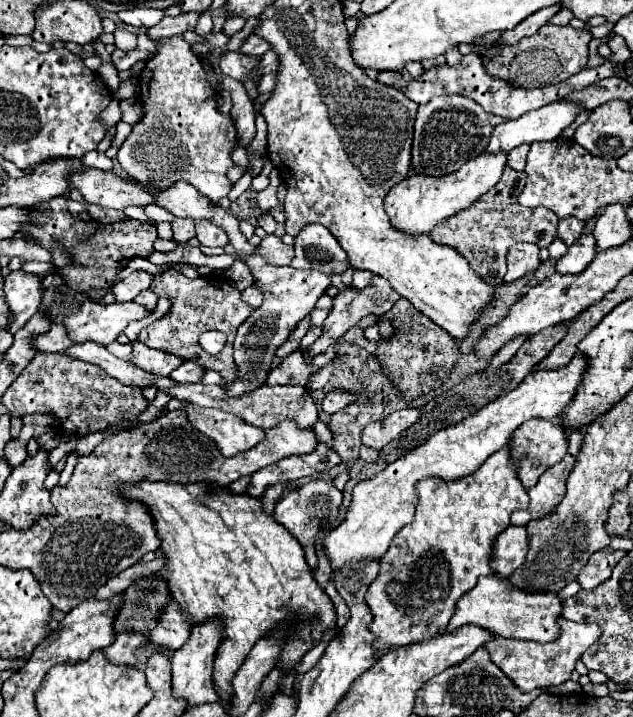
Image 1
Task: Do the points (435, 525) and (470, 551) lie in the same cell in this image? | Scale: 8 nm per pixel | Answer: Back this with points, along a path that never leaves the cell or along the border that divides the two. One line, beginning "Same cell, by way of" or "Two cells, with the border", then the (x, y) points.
Same cell, by way of (434, 542), (460, 544)

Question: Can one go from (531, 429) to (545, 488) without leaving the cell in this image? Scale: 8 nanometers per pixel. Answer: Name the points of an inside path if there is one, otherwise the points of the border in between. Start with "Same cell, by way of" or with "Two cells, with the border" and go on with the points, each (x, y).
Two cells, with the border (527, 489), (537, 484), (538, 479), (545, 473), (547, 468), (554, 466), (565, 457), (568, 450), (569, 430)

